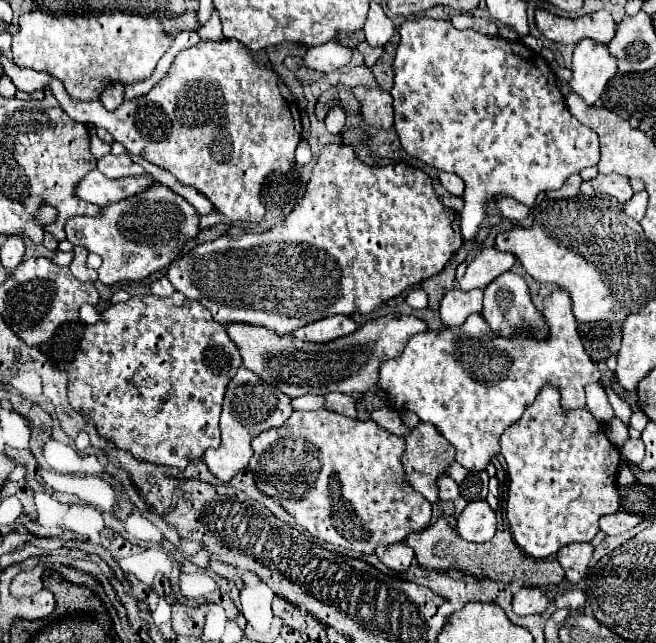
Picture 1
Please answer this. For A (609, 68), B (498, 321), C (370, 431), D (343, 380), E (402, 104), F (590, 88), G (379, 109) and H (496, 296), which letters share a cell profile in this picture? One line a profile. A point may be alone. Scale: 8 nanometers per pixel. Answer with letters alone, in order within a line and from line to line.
A F
B H
C
D
E
G

